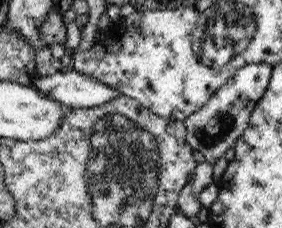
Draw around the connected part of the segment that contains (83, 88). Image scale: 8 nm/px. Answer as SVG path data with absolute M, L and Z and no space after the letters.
M74 70L39 76L32 86L43 96L71 109L99 106L120 94L118 90Z

